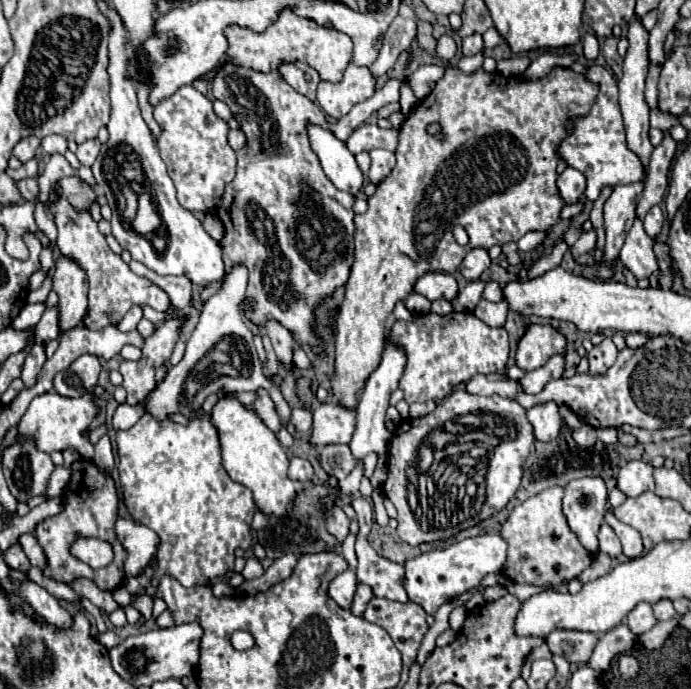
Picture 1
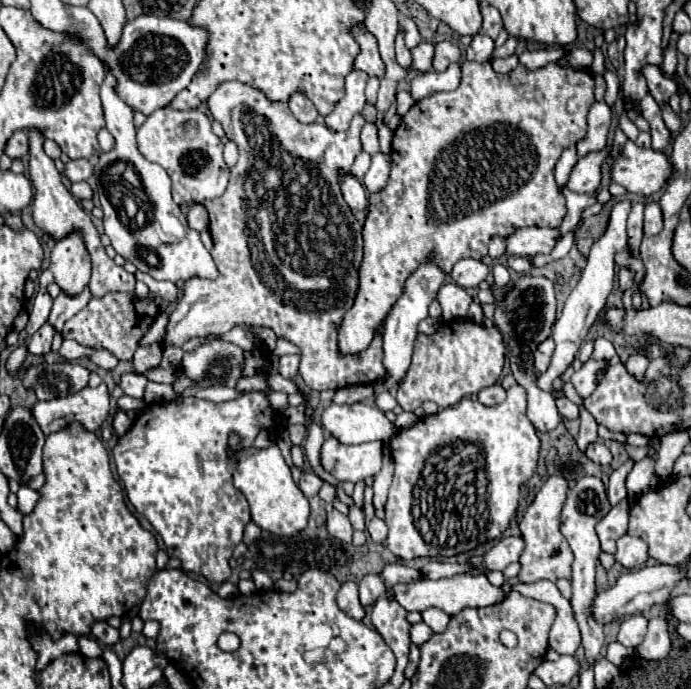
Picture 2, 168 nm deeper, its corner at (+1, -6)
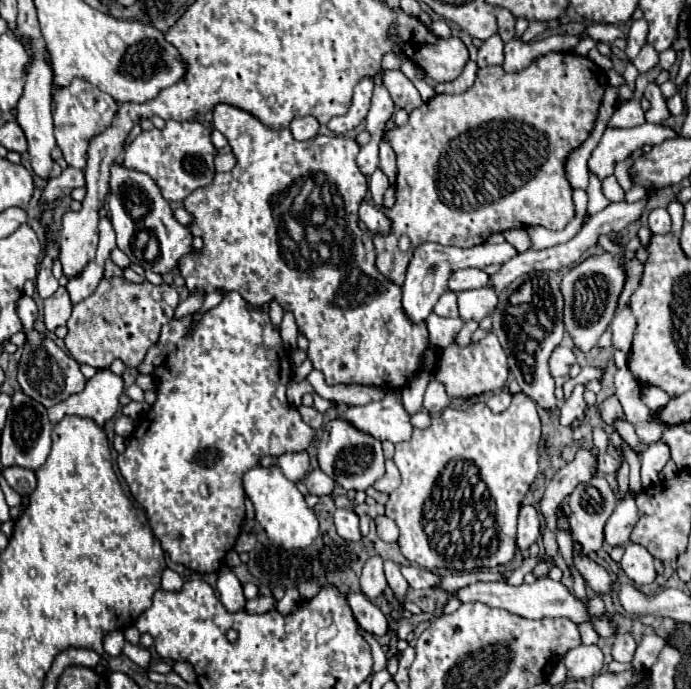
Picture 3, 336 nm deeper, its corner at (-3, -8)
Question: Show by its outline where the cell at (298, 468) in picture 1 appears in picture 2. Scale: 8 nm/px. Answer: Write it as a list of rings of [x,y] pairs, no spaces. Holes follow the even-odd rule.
[[[303,472],[301,474],[301,482],[299,482],[299,488],[301,488],[301,492],[309,498],[309,496],[315,496],[317,492],[319,492],[319,488],[323,486],[323,480],[315,474],[315,472]]]

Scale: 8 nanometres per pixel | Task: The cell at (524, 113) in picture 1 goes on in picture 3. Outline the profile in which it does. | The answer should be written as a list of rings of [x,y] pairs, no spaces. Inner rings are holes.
[[[551,52],[545,54],[537,60],[533,60],[529,64],[529,68],[515,72],[515,74],[507,74],[501,66],[485,66],[477,70],[477,78],[475,84],[463,92],[463,94],[441,94],[431,98],[429,102],[425,102],[423,106],[415,108],[409,114],[409,122],[405,126],[395,126],[393,130],[387,132],[391,148],[397,154],[397,180],[395,180],[395,204],[391,208],[381,206],[381,212],[391,220],[393,230],[389,230],[389,234],[373,234],[373,244],[375,244],[375,252],[377,252],[377,270],[389,278],[393,284],[401,286],[401,282],[405,282],[405,270],[409,266],[409,262],[413,260],[413,250],[417,246],[421,246],[421,242],[437,242],[443,246],[459,246],[459,248],[471,248],[477,244],[483,244],[491,234],[495,232],[505,232],[511,228],[527,228],[527,226],[543,226],[547,230],[563,230],[565,224],[573,218],[575,214],[575,206],[571,200],[571,186],[565,178],[565,158],[571,150],[575,150],[591,132],[591,128],[595,126],[595,118],[597,118],[597,110],[603,98],[603,92],[607,88],[607,76],[605,70],[599,68],[595,62],[591,62],[585,56],[577,56],[573,52]],[[401,234],[407,234],[411,238],[411,252],[403,254],[397,248],[397,240]]]

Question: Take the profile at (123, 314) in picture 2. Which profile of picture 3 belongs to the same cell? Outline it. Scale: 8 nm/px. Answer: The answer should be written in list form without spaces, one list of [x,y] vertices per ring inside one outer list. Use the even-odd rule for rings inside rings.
[[[103,278],[93,296],[89,296],[81,304],[73,306],[73,314],[67,322],[69,332],[65,336],[65,346],[77,362],[89,364],[93,368],[109,368],[113,360],[121,360],[127,368],[137,368],[145,360],[147,350],[157,342],[165,322],[169,322],[173,318],[177,302],[179,302],[179,294],[169,284],[153,286],[149,282],[133,284],[123,278],[109,278],[109,280]]]

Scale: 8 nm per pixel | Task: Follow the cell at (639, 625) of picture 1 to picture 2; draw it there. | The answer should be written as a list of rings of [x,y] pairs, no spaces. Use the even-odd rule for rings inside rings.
[[[641,614],[631,616],[631,618],[621,622],[621,628],[619,628],[619,634],[617,634],[617,642],[627,646],[627,648],[635,648],[645,638],[645,632],[647,632],[647,620]]]

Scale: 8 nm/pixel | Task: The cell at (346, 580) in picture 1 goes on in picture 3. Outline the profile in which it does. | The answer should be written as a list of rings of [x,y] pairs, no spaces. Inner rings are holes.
[[[353,592],[347,598],[351,604],[353,616],[361,628],[365,628],[367,632],[377,634],[377,636],[383,636],[389,630],[389,624],[387,624],[387,618],[383,616],[383,612],[373,602],[369,602],[363,596],[363,592]]]

